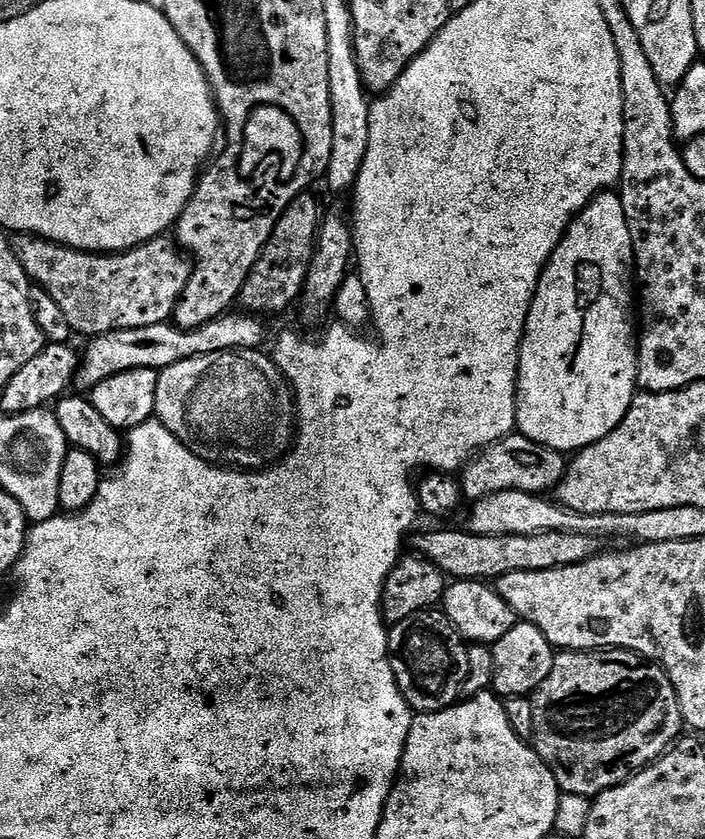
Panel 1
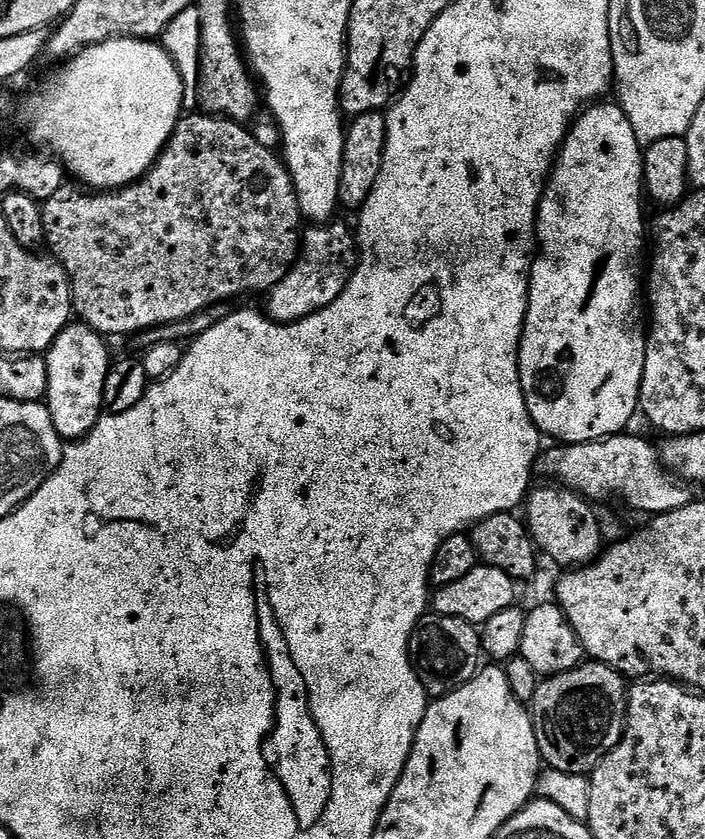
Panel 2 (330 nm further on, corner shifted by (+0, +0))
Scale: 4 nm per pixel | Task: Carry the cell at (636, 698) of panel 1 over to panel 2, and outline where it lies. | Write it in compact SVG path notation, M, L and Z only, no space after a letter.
M584 662L568 672L541 679L530 705L541 761L566 774L591 773L599 766L600 759L614 750L624 737L628 690L629 685L621 673L595 662Z

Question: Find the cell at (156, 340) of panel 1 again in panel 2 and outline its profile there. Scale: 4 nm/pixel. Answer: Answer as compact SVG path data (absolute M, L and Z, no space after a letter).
M344 224L312 226L303 233L302 247L296 262L271 292L267 293L266 315L275 324L293 324L334 302L346 290L348 279L356 271L358 240Z

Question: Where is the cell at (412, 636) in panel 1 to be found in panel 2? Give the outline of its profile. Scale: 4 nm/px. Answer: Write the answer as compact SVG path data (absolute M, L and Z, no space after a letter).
M425 614L412 631L408 657L412 659L412 668L429 697L439 698L450 694L470 682L470 678L481 667L482 649L477 625L468 624L462 618Z

